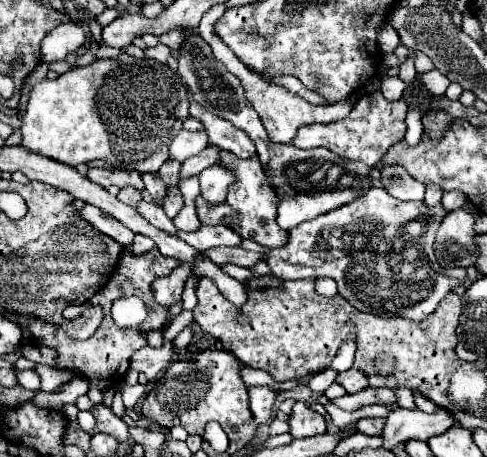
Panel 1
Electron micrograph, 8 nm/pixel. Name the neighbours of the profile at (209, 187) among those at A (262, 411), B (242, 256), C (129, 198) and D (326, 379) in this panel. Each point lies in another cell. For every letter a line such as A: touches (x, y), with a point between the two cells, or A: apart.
A: apart
B: apart
C: apart
D: apart

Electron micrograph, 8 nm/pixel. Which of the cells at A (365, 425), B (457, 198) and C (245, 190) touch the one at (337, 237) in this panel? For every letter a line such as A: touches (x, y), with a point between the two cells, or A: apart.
A: apart
B: touches (444, 208)
C: touches (283, 245)

